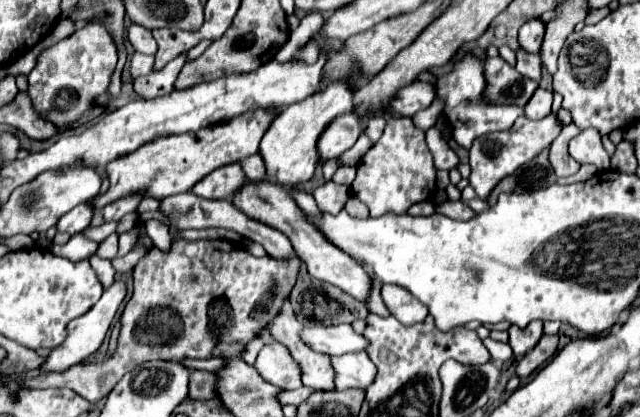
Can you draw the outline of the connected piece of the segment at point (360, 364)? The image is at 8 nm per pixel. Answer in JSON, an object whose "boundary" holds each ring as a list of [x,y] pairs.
{"boundary":[[[365,351],[331,357],[331,367],[335,371],[335,389],[365,389],[367,385],[371,385],[377,373],[373,361],[367,357]]]}

